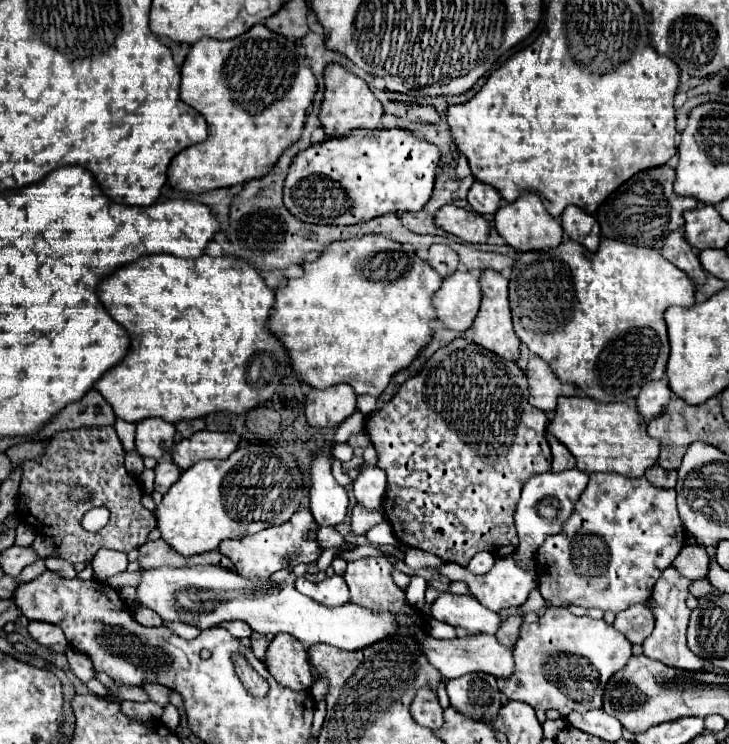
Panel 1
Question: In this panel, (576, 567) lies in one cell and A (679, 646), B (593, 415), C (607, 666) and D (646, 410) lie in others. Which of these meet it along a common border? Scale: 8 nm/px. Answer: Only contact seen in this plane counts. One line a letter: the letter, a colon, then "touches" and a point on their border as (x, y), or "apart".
A: touches (657, 580)
B: touches (616, 473)
C: touches (557, 606)
D: apart

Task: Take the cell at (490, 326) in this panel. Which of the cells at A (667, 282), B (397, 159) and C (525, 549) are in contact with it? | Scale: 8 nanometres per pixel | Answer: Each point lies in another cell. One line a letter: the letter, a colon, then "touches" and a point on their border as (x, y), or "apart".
A: touches (511, 311)
B: apart
C: apart

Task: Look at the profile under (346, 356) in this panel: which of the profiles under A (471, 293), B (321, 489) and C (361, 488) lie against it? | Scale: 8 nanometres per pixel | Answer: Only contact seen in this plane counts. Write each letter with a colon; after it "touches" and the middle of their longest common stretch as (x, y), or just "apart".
A: touches (432, 302)
B: apart
C: apart

